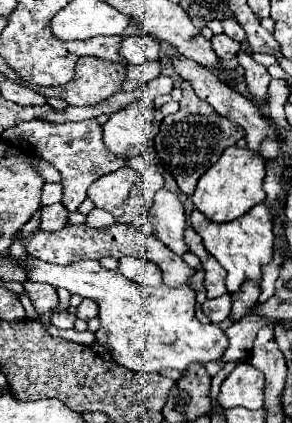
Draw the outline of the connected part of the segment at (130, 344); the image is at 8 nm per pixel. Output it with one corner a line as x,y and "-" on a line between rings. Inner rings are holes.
33,260
29,280
47,282
55,288
67,288
71,294
93,298
99,304
101,318
101,328
95,334
97,343
107,346
113,360
133,372
159,372
165,368
185,372
191,364
207,364
219,360
227,350
229,342
221,326
201,324
197,320
197,300
189,286
139,286
135,282
125,282
119,272
101,268
95,260
73,262
71,266

